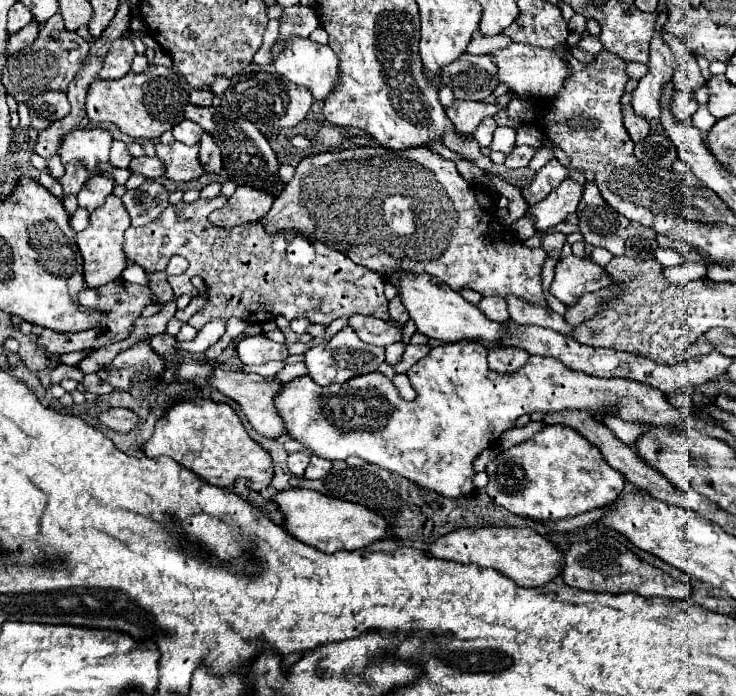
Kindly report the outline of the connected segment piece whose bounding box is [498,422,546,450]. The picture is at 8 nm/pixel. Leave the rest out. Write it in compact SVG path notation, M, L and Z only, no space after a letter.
M528 422L524 428L512 428L512 430L504 432L504 436L500 436L498 446L500 446L500 450L508 450L520 442L534 438L534 434L538 434L544 428L546 428L546 422Z

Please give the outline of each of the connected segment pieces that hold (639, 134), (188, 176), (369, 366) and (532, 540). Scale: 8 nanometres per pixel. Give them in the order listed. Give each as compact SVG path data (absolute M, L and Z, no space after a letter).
M624 104L622 112L624 112L624 126L626 126L632 142L640 142L644 136L650 134L650 124L644 118L636 116L630 104Z
M180 142L174 144L156 144L156 156L166 164L166 178L176 180L176 182L186 182L194 180L204 174L202 162L198 158L200 144L186 146Z
M342 328L336 336L332 336L330 342L322 342L318 346L312 346L304 352L304 364L308 368L308 374L314 382L326 386L332 382L346 382L354 376L376 372L378 366L384 362L384 348L376 348L372 344L364 344L352 328Z
M460 528L448 536L442 536L426 546L426 552L434 558L444 558L462 564L478 564L480 568L492 568L512 578L522 588L536 588L560 572L562 554L548 540L530 528Z

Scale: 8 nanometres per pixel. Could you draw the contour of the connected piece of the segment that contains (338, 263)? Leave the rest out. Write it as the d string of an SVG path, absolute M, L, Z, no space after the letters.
M218 196L210 200L198 198L196 202L180 200L178 204L170 204L154 222L140 226L140 228L130 226L124 234L126 256L132 262L146 268L148 272L158 272L158 270L164 272L174 254L180 254L190 262L184 274L168 276L168 282L176 296L180 294L196 296L198 290L192 286L190 278L200 276L204 280L206 284L204 294L208 296L208 306L190 318L190 326L202 328L204 320L212 320L212 318L228 320L232 316L240 320L248 320L248 322L266 322L266 320L274 320L280 314L286 316L288 320L294 320L306 314L312 324L318 322L324 326L328 326L332 320L340 316L354 316L354 314L366 314L366 316L378 316L382 320L390 320L388 300L384 296L386 280L382 274L372 272L360 264L354 264L348 256L344 256L336 248L330 248L318 240L310 240L294 232L268 234L264 232L264 226L260 222L248 222L236 228L216 228L212 226L208 216L216 208L222 208L226 202L228 202L226 196Z

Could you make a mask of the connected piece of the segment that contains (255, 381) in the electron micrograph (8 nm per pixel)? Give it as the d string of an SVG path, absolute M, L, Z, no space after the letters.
M216 368L210 376L210 384L214 388L218 388L222 394L226 394L228 398L236 400L240 404L240 408L244 410L244 414L248 416L250 424L254 426L256 432L260 432L262 436L266 438L278 438L280 434L286 432L284 428L284 422L282 418L276 414L276 408L274 408L274 394L280 390L280 384L278 380L274 378L264 378L260 374L242 374L242 372L226 372L222 368Z

